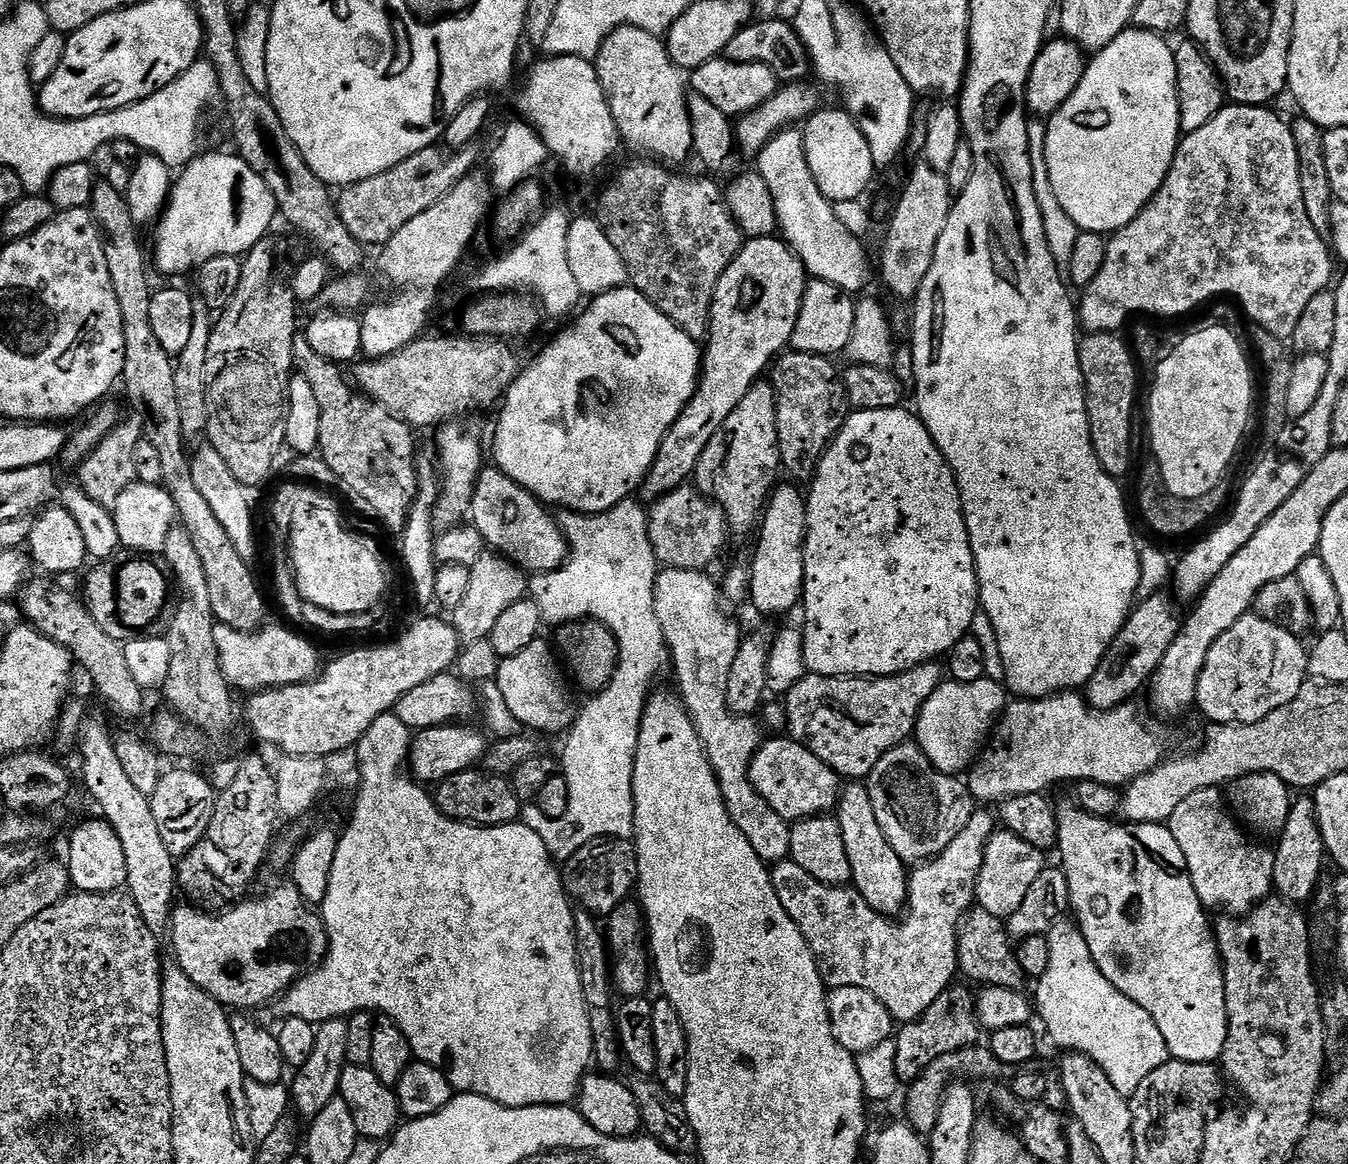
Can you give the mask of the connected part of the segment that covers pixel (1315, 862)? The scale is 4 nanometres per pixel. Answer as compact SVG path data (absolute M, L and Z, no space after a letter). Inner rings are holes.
M1293 799L1292 809L1286 818L1286 826L1278 837L1278 843L1275 845L1274 855L1274 878L1272 879L1275 891L1283 899L1297 905L1311 901L1312 897L1318 891L1316 883L1320 880L1320 871L1326 864L1326 853L1324 851L1324 839L1320 833L1320 827L1316 821L1316 801Z

